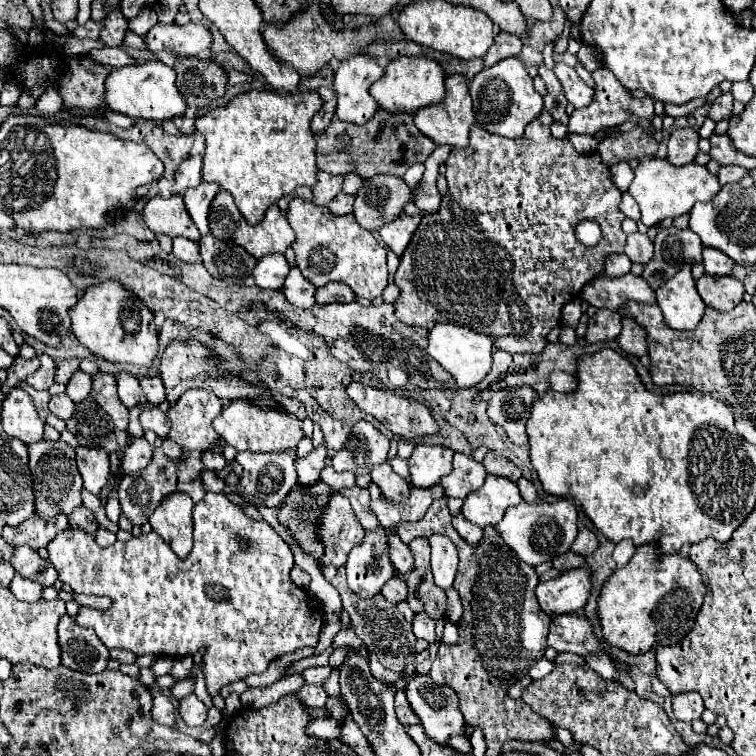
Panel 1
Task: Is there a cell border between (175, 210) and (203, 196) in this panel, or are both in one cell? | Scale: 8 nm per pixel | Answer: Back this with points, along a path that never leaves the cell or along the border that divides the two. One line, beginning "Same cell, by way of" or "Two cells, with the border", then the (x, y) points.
Two cells, with the border (183, 196), (186, 214), (189, 214), (189, 217), (193, 220), (194, 226), (197, 226), (197, 229), (201, 232), (202, 236)

